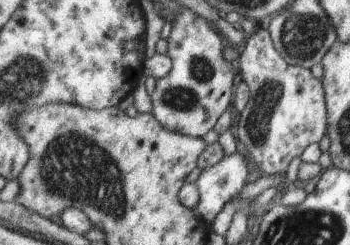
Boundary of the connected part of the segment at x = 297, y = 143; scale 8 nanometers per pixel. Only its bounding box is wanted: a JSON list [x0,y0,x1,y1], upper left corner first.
[235,29,325,175]

